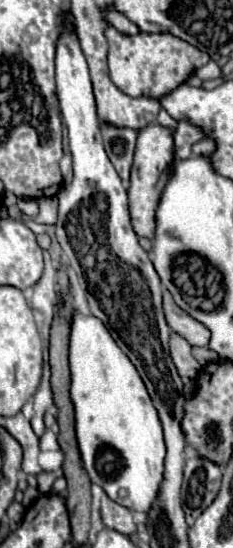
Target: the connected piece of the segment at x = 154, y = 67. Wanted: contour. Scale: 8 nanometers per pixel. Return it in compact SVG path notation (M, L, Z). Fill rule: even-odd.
M112 24L106 26L106 40L108 40L108 66L112 82L126 92L128 96L150 96L150 98L164 98L174 88L184 84L196 70L208 64L210 56L194 50L182 38L174 38L172 34L146 34L138 32L136 36L118 32Z

